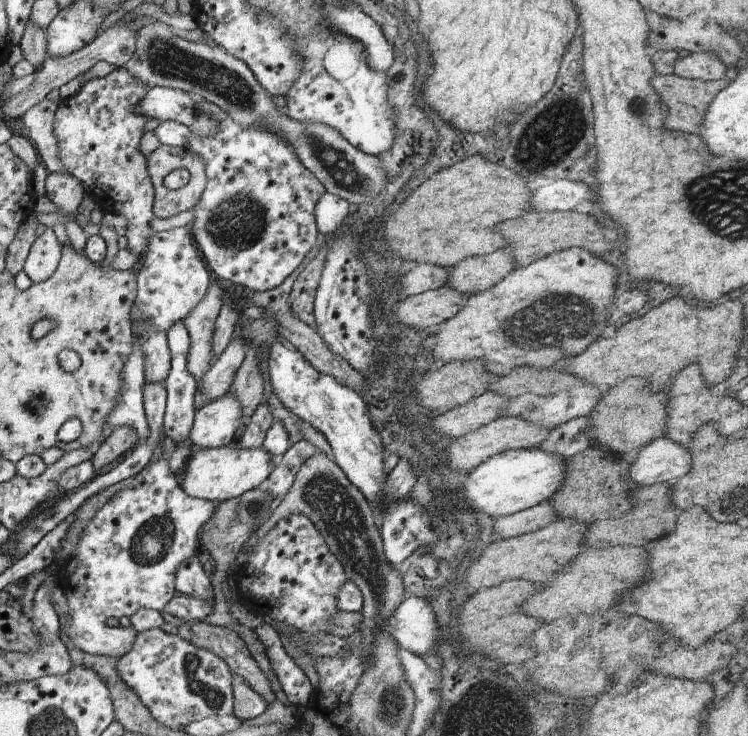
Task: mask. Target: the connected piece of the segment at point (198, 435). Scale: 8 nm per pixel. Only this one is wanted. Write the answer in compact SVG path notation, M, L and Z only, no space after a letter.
M226 392L220 399L208 402L195 413L191 430L193 446L210 449L234 445L243 422L241 402Z

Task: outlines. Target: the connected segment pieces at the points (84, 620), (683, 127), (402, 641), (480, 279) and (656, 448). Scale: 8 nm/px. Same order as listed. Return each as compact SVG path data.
M167 436L166 440L164 440L162 455L158 462L157 458L152 457L150 463L136 475L136 479L133 481L134 486L132 486L132 488L122 489L106 502L103 508L97 512L89 522L88 526L83 530L77 543L77 547L72 554L72 557L77 560L77 567L71 574L71 586L65 593L68 608L70 608L70 620L68 620L67 624L61 625L61 630L72 639L72 642L76 647L84 652L88 652L88 654L102 654L102 656L120 658L129 652L138 632L132 626L122 628L122 625L119 625L116 626L116 628L108 628L104 622L106 622L108 618L120 619L122 616L131 617L141 608L149 608L162 612L165 606L172 600L172 596L174 596L174 578L177 578L177 570L181 568L183 562L189 561L189 558L196 556L196 548L198 548L198 530L200 530L200 528L202 528L202 526L213 517L214 513L217 513L218 502L215 503L214 501L190 496L189 494L186 494L186 491L181 487L180 481L176 478L175 474L172 472L172 468L169 466L169 458L172 456L174 449L176 449L175 442Z
M656 74L651 80L651 83L656 89L658 96L669 110L664 126L668 130L698 135L703 128L703 122L709 104L716 98L716 95L721 90L724 90L728 86L730 81L726 78L715 81L701 81L685 79L684 77L679 77L674 74Z
M410 594L385 625L396 645L414 654L428 656L436 648L438 624L426 597Z
M510 248L489 255L468 256L450 268L446 286L454 287L464 296L473 295L501 283L516 268Z
M664 436L639 453L636 462L630 464L627 478L638 486L671 483L682 478L692 465L688 448Z

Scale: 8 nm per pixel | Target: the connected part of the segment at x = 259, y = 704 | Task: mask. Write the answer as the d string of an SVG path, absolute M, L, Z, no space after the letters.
M234 677L233 682L233 714L241 720L260 716L266 710L267 702L240 677Z

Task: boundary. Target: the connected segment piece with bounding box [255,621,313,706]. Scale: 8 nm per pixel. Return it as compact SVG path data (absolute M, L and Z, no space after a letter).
M266 621L255 628L260 642L264 645L266 654L288 700L297 706L306 706L312 696L312 684L306 673L294 663L280 641L280 632Z

